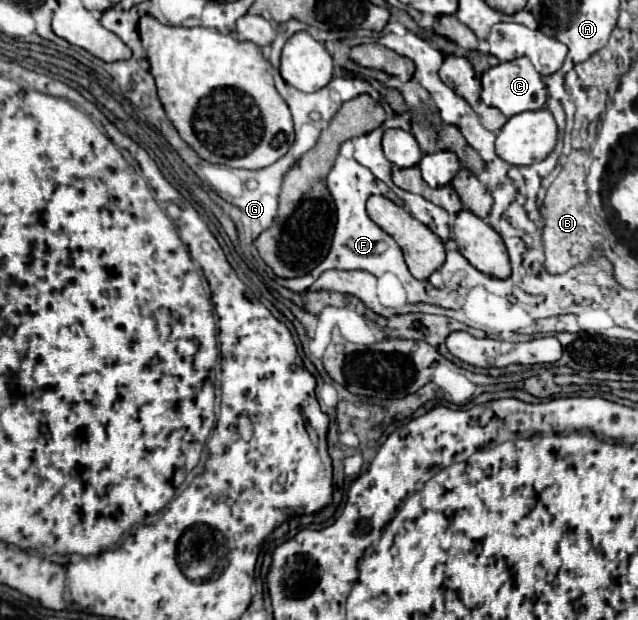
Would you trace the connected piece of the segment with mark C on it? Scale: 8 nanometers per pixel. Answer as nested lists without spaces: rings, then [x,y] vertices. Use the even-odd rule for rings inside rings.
[[[515,58],[511,62],[489,68],[481,76],[481,86],[481,100],[488,106],[499,108],[507,118],[527,110],[541,110],[547,100],[547,88],[539,72],[531,66],[531,62],[527,62],[527,58]]]

